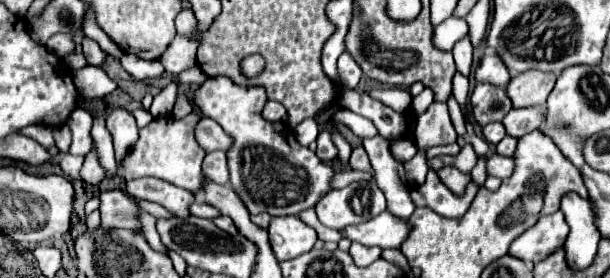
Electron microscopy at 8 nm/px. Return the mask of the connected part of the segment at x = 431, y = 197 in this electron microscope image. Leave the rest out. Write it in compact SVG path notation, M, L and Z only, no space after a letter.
M430 170L426 182L422 186L414 188L414 192L410 192L410 194L412 194L412 200L414 200L416 206L428 206L428 208L432 208L434 212L438 212L440 216L446 216L446 218L460 218L468 210L468 206L472 204L476 190L478 190L478 186L474 182L470 182L466 194L456 198L456 194L452 194L440 182L436 172Z

